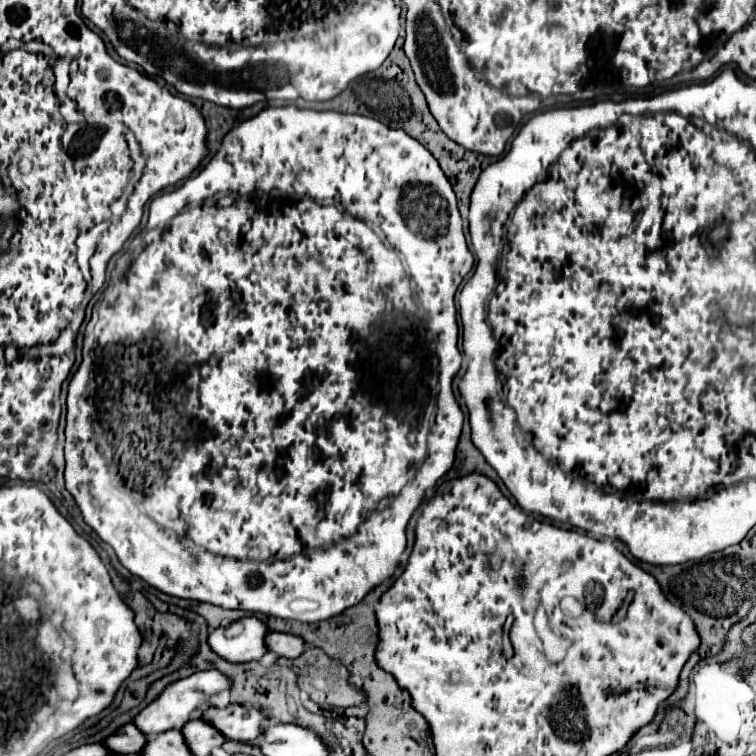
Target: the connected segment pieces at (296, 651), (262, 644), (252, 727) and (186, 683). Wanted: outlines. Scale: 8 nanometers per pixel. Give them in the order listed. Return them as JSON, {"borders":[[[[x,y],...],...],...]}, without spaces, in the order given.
{"borders":[[[[270,633],[270,651],[276,651],[282,657],[300,657],[308,645],[302,637],[292,633]]],[[[244,617],[228,627],[218,627],[210,631],[208,643],[226,661],[234,663],[244,663],[244,661],[254,661],[260,659],[262,655],[268,653],[266,637],[270,629],[264,621],[258,617]]],[[[228,705],[228,707],[208,707],[204,711],[206,721],[214,721],[228,739],[254,743],[264,733],[264,721],[260,709],[248,709],[242,705]]],[[[210,669],[210,671],[198,671],[186,679],[180,679],[172,685],[168,685],[162,695],[150,703],[136,719],[134,719],[134,725],[138,725],[138,729],[146,729],[146,735],[152,737],[152,735],[160,735],[168,729],[182,729],[190,715],[208,703],[208,699],[220,691],[226,691],[226,689],[232,689],[232,679],[224,673],[220,673],[218,669]]]]}

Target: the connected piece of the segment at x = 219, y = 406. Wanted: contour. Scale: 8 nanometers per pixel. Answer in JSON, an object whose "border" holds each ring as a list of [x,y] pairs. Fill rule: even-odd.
{"border":[[[288,105],[288,107],[268,107],[268,109],[264,109],[264,111],[260,111],[260,113],[258,113],[258,115],[256,115],[256,117],[252,117],[252,119],[246,119],[246,121],[242,121],[242,123],[240,123],[240,125],[238,125],[238,127],[234,127],[234,129],[230,129],[230,131],[228,131],[228,133],[226,133],[226,135],[224,135],[224,139],[222,139],[222,143],[220,143],[220,147],[218,147],[218,151],[216,151],[216,155],[214,155],[214,157],[212,157],[212,159],[210,159],[210,161],[208,161],[208,163],[206,163],[206,165],[204,165],[204,169],[202,169],[202,171],[200,171],[200,173],[198,173],[198,175],[196,175],[196,177],[190,177],[190,179],[186,179],[186,181],[184,181],[184,185],[182,185],[182,187],[178,187],[178,189],[174,189],[174,191],[170,191],[170,193],[166,193],[166,195],[160,195],[160,197],[156,197],[156,199],[154,199],[154,201],[152,201],[152,200],[153,200],[153,199],[154,199],[154,197],[153,197],[153,198],[152,198],[152,199],[151,199],[151,200],[150,200],[150,201],[149,201],[149,204],[150,204],[150,203],[151,203],[151,202],[152,202],[152,205],[150,205],[150,219],[148,219],[148,214],[149,214],[149,207],[147,207],[147,205],[146,205],[146,207],[145,207],[145,208],[144,208],[144,215],[143,215],[143,217],[142,217],[142,220],[141,220],[141,223],[140,223],[140,225],[139,225],[139,226],[146,226],[146,227],[144,227],[144,229],[142,229],[142,231],[140,231],[140,233],[138,233],[138,235],[136,235],[136,237],[134,237],[134,239],[132,239],[132,243],[130,243],[130,247],[128,247],[128,249],[126,249],[126,255],[124,255],[124,257],[120,257],[120,259],[118,259],[118,263],[116,263],[116,269],[114,269],[114,273],[112,273],[112,287],[110,287],[110,286],[109,286],[109,287],[108,287],[108,288],[107,288],[107,289],[105,289],[105,291],[104,291],[104,292],[103,292],[103,294],[102,294],[102,296],[101,296],[101,298],[100,298],[100,295],[101,295],[101,292],[102,292],[102,290],[100,290],[100,291],[99,291],[99,292],[97,292],[97,293],[96,293],[96,294],[95,294],[95,295],[94,295],[94,296],[93,296],[93,298],[92,298],[92,299],[91,299],[91,300],[90,300],[90,302],[89,302],[89,303],[88,303],[88,305],[87,305],[87,308],[86,308],[86,311],[85,311],[85,319],[84,319],[84,321],[83,321],[83,323],[82,323],[82,325],[81,325],[81,326],[80,326],[80,328],[79,328],[79,330],[78,330],[78,333],[77,333],[77,335],[76,335],[76,340],[75,340],[75,362],[74,362],[74,365],[73,365],[73,366],[72,366],[72,369],[71,369],[71,370],[70,370],[70,374],[69,374],[69,376],[68,376],[68,378],[67,378],[67,379],[66,379],[66,380],[65,380],[65,381],[64,381],[64,382],[63,382],[63,384],[62,384],[62,387],[61,387],[61,396],[60,396],[60,403],[61,403],[61,407],[62,407],[62,413],[61,413],[61,416],[60,416],[60,421],[59,421],[59,427],[58,427],[58,432],[57,432],[57,433],[58,433],[58,438],[59,438],[59,439],[58,439],[58,442],[57,442],[57,445],[56,445],[56,447],[55,447],[55,449],[54,449],[54,453],[53,453],[53,457],[52,457],[52,461],[56,461],[56,459],[58,459],[58,461],[62,461],[62,473],[63,473],[63,471],[64,471],[64,467],[65,467],[65,458],[64,458],[64,455],[66,455],[66,473],[64,473],[64,477],[66,477],[66,489],[68,489],[68,491],[70,491],[70,493],[72,493],[72,497],[74,497],[74,499],[76,499],[76,505],[78,505],[78,507],[80,507],[80,511],[82,511],[82,515],[84,515],[84,521],[86,521],[86,525],[90,525],[90,527],[92,527],[92,529],[94,529],[94,531],[96,531],[96,533],[98,533],[98,535],[100,535],[100,537],[102,537],[102,539],[104,539],[104,541],[106,541],[106,543],[108,543],[108,545],[110,545],[110,547],[112,547],[112,549],[114,549],[114,551],[116,551],[116,555],[118,555],[118,559],[120,559],[120,563],[122,563],[122,565],[124,565],[124,567],[126,567],[126,569],[128,569],[128,571],[130,571],[130,573],[132,573],[132,575],[138,575],[138,577],[142,577],[142,579],[144,579],[144,581],[146,581],[146,583],[150,583],[150,585],[152,585],[152,587],[156,587],[156,589],[160,589],[160,591],[162,591],[162,593],[166,593],[166,595],[174,595],[174,597],[180,597],[180,599],[192,599],[192,601],[202,601],[202,603],[210,603],[210,605],[220,605],[220,607],[224,607],[224,609],[242,609],[242,611],[254,611],[254,613],[264,613],[264,615],[274,615],[274,617],[282,617],[282,619],[294,619],[294,621],[308,621],[308,623],[314,623],[314,621],[324,621],[324,619],[330,619],[330,617],[334,617],[334,615],[338,615],[338,613],[342,613],[342,609],[348,609],[348,607],[354,607],[354,605],[358,605],[358,603],[360,603],[360,601],[362,601],[362,599],[364,599],[364,597],[366,597],[366,593],[368,593],[368,591],[372,591],[372,589],[374,589],[374,587],[378,587],[378,585],[380,585],[380,583],[382,583],[382,581],[384,581],[384,579],[388,579],[388,577],[392,577],[392,575],[394,575],[394,571],[396,571],[396,567],[398,567],[398,565],[400,565],[400,561],[402,561],[402,555],[404,555],[404,551],[406,551],[406,543],[408,543],[408,541],[406,541],[406,527],[408,527],[408,521],[410,521],[410,517],[412,517],[412,515],[414,515],[414,513],[416,513],[416,510],[417,510],[417,509],[422,509],[422,507],[423,507],[423,504],[424,504],[424,503],[425,503],[425,501],[426,501],[426,491],[428,491],[428,489],[430,489],[430,487],[434,487],[434,485],[436,485],[436,481],[438,481],[438,479],[440,479],[440,477],[442,477],[442,475],[444,475],[444,473],[448,473],[448,471],[450,471],[450,469],[452,469],[452,465],[454,465],[454,457],[456,457],[456,455],[454,455],[454,447],[456,447],[456,445],[458,445],[458,437],[460,437],[460,431],[462,431],[462,421],[464,421],[464,413],[462,413],[462,409],[460,409],[460,405],[458,405],[458,401],[456,401],[456,395],[454,395],[454,389],[452,389],[452,379],[454,379],[454,375],[456,375],[456,373],[458,373],[458,369],[460,369],[460,361],[458,361],[458,345],[456,345],[456,341],[458,341],[458,321],[456,321],[456,305],[454,305],[454,293],[456,293],[456,289],[458,289],[458,285],[460,285],[460,283],[462,283],[462,279],[464,279],[464,277],[466,277],[466,275],[468,275],[468,271],[470,271],[470,269],[472,269],[472,265],[474,265],[474,257],[472,257],[472,253],[470,253],[470,251],[468,251],[468,247],[466,247],[466,241],[464,241],[464,233],[462,233],[462,217],[460,217],[460,213],[458,213],[458,205],[456,205],[456,195],[454,195],[454,189],[452,189],[452,185],[450,185],[450,181],[448,181],[448,177],[446,177],[446,175],[444,175],[444,171],[442,171],[442,169],[440,169],[440,165],[438,165],[438,161],[436,161],[436,159],[434,159],[434,155],[432,155],[432,153],[430,153],[430,151],[428,151],[428,149],[426,149],[426,147],[424,147],[424,145],[420,145],[420,143],[418,143],[418,141],[416,141],[416,139],[412,139],[412,137],[410,137],[410,135],[406,135],[406,133],[404,133],[404,131],[402,131],[402,129],[390,129],[390,127],[386,127],[386,125],[384,125],[384,123],[380,123],[380,121],[376,121],[376,119],[370,119],[370,117],[364,117],[364,115],[346,115],[346,113],[336,113],[336,111],[310,111],[310,109],[298,109],[298,107],[294,107],[294,105]],[[406,221],[418,221],[418,233],[416,233],[416,231],[412,231],[412,229],[410,229],[410,225],[408,225],[408,223],[406,223]],[[298,327],[304,327],[304,335],[300,335],[300,331],[298,331]],[[416,371],[424,371],[424,373],[422,373],[422,379],[420,379],[420,383],[416,383]],[[432,371],[434,371],[434,373],[436,373],[436,377],[438,377],[438,379],[436,379],[436,391],[426,391],[426,389],[428,389],[428,387],[426,387],[426,385],[430,385],[430,381],[428,381],[428,383],[426,383],[426,381],[424,381],[424,379],[432,379],[432,377],[426,377],[426,375],[432,375]],[[432,411],[434,411],[434,429],[430,429],[430,415],[432,415]],[[412,479],[415,479],[415,483],[414,483],[414,485],[413,485],[413,486],[411,486],[411,487],[408,487],[408,486],[406,486],[406,487],[405,487],[405,488],[404,488],[404,489],[403,489],[403,491],[402,491],[402,487],[404,487],[404,485],[406,485],[406,483],[408,483],[408,481],[412,481]]]}

